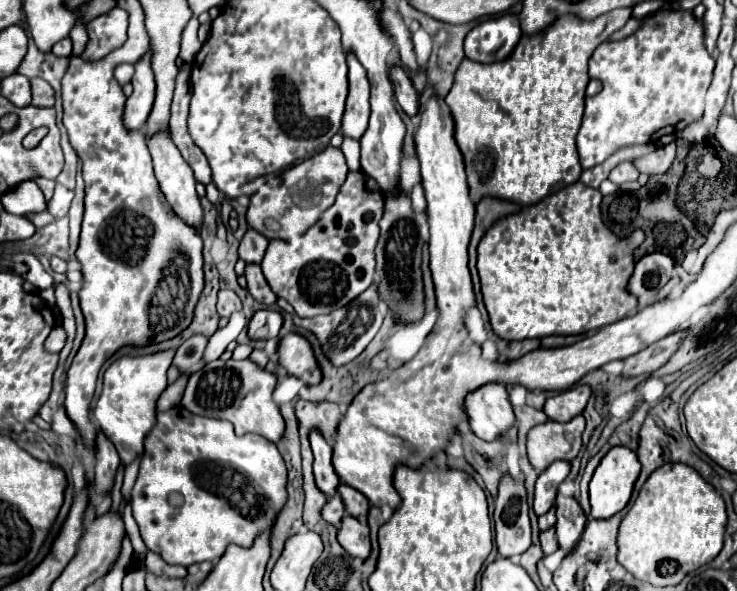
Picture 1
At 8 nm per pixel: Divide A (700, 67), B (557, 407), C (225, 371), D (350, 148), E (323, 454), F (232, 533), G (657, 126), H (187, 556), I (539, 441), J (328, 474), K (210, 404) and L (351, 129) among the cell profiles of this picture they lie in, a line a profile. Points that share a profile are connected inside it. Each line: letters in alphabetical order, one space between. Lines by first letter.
A G
B
C K
D
E J
F H
I
L

